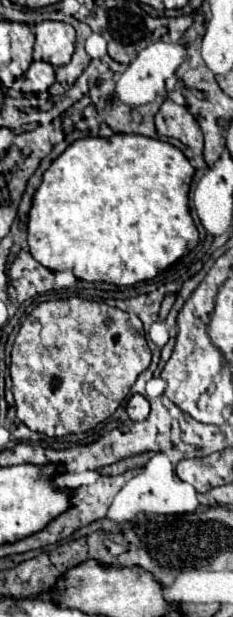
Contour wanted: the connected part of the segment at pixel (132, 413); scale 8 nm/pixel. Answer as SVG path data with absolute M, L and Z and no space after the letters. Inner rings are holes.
M132 394L132 398L126 404L126 412L130 420L144 420L150 412L150 402L142 394Z

